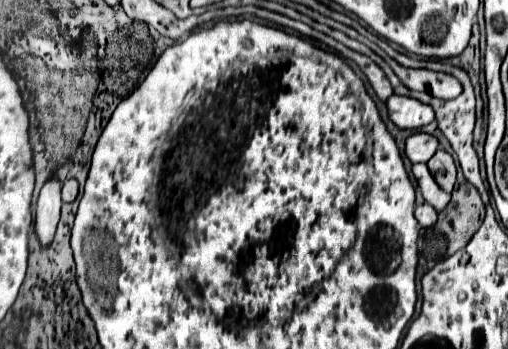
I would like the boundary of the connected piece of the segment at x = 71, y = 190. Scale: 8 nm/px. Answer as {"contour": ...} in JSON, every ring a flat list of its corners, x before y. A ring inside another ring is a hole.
{"contour":[[75,178,65,180,63,182,63,202,73,202,77,198,77,190,79,190,79,186,77,186]]}

